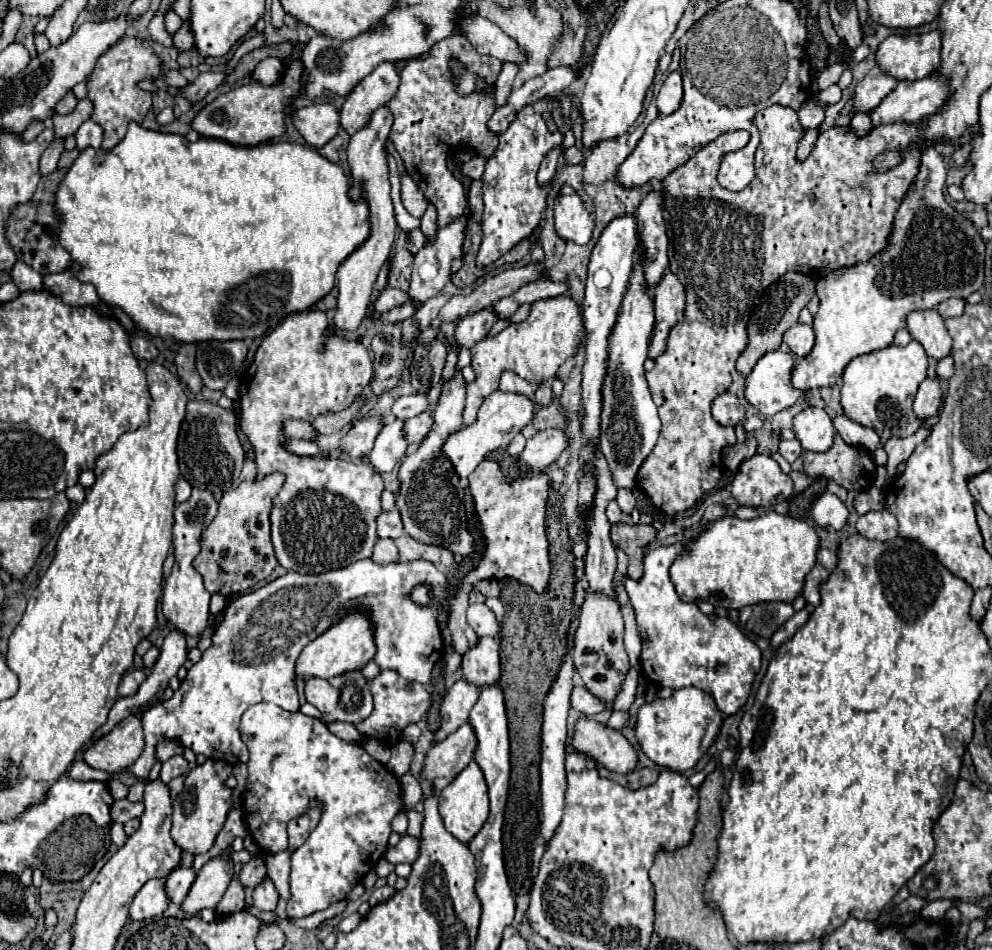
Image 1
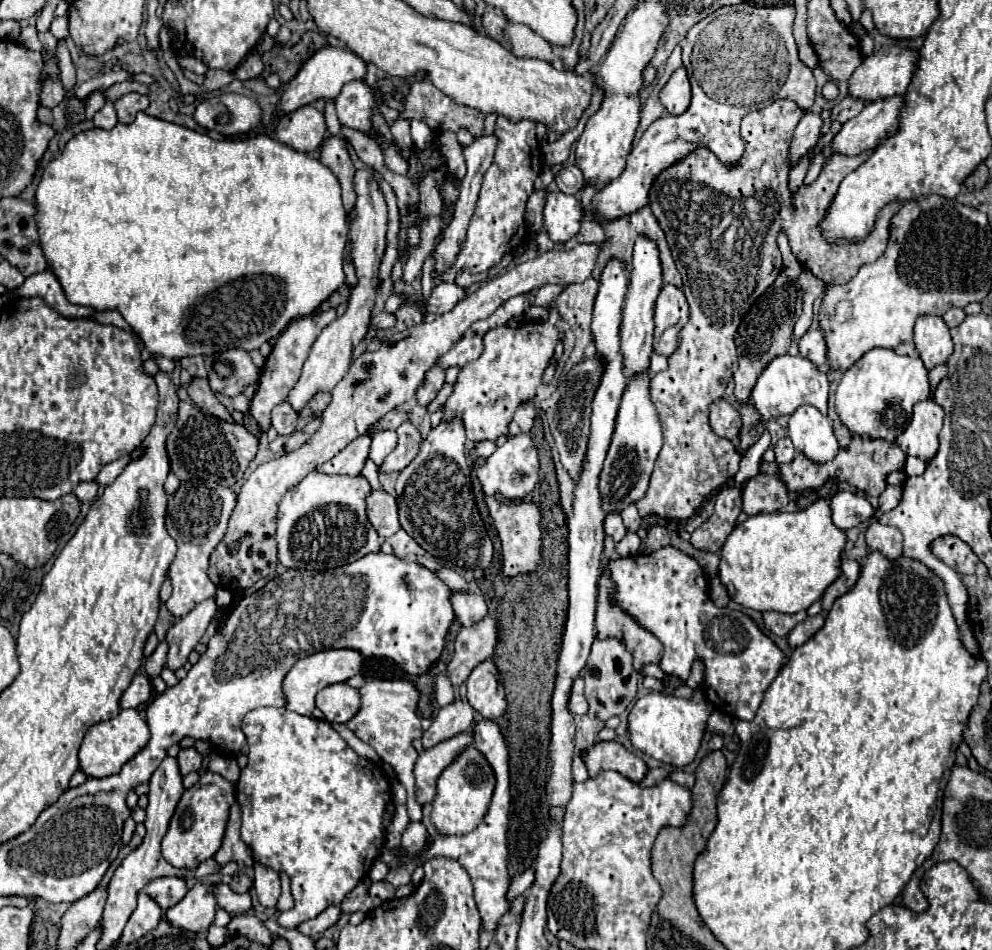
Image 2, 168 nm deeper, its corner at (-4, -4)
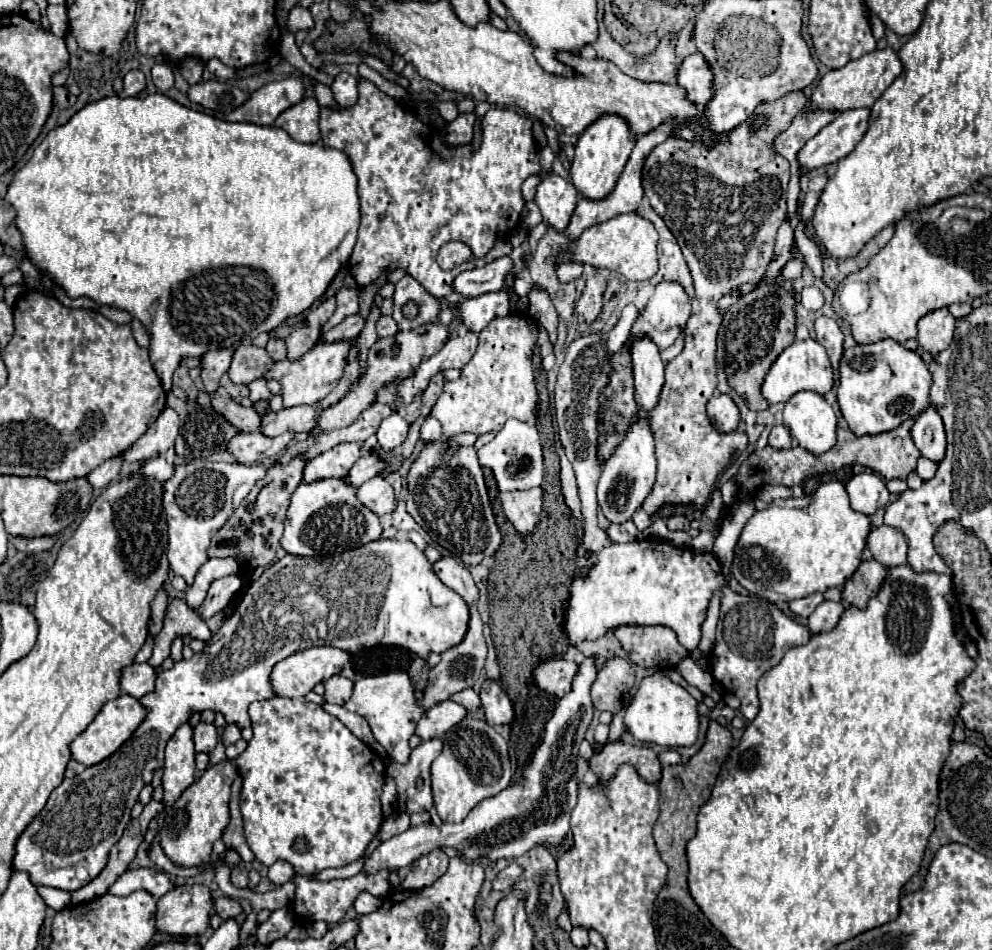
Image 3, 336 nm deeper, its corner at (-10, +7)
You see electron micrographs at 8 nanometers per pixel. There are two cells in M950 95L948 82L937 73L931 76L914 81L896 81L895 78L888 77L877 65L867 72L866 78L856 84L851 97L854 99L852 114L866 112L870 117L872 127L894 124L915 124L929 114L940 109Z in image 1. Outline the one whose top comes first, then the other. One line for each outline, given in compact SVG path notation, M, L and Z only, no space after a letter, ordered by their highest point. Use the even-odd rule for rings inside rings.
M877 65L867 72L866 78L856 84L854 92L851 97L854 99L854 106L852 106L852 114L860 112L870 112L876 108L880 101L884 99L894 88L898 81L895 78L888 77L882 72Z
M932 73L929 77L914 81L898 81L896 88L867 114L870 117L873 128L896 122L914 125L919 120L929 116L929 114L934 114L934 112L938 111L949 95L950 89L945 78L937 73Z

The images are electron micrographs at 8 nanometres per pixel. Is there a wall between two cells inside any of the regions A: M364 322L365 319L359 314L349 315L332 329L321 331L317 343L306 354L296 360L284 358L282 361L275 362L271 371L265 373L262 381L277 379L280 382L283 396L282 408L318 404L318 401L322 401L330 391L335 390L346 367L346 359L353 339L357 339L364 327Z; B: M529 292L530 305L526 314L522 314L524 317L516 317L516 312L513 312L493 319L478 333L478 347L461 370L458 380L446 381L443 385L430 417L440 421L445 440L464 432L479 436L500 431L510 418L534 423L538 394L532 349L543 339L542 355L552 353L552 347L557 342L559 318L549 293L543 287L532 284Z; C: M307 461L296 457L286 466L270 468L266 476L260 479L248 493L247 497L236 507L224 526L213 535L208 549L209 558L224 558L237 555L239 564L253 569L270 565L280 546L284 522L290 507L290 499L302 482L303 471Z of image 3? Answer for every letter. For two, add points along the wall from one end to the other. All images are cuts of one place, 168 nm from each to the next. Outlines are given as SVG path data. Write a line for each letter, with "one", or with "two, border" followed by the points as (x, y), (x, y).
A: two, border (317, 342), (347, 340), (351, 343)
B: two, border (525, 314), (528, 314), (538, 323), (553, 344)
C: one

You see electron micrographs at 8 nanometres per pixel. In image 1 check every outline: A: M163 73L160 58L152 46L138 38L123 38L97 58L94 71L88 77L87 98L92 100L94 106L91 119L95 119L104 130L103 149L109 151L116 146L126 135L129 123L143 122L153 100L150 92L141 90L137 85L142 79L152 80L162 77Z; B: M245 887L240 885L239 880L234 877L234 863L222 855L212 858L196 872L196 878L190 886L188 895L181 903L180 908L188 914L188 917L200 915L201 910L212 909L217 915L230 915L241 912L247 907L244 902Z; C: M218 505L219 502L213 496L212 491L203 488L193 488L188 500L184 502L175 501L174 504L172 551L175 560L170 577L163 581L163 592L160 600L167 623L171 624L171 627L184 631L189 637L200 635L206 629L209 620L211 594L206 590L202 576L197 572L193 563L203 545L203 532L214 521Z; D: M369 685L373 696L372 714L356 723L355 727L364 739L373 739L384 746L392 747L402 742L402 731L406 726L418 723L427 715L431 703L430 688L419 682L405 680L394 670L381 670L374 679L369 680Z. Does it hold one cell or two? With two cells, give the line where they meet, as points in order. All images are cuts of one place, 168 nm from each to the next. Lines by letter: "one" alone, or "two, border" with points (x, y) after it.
A: one
B: two, border (233, 876), (215, 905), (215, 909)
C: one
D: one

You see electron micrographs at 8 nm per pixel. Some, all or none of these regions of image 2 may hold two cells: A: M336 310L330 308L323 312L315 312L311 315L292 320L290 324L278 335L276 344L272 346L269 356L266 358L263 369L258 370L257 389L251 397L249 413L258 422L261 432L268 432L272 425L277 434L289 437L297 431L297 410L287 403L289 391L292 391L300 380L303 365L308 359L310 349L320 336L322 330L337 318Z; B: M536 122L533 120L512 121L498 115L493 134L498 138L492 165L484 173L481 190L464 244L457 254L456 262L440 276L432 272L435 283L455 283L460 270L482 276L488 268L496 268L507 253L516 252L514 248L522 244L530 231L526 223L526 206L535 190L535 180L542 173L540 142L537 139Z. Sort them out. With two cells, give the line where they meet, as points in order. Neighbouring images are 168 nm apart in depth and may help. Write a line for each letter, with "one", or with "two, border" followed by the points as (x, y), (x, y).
A: two, border (286, 402), (281, 401), (271, 411), (271, 424)
B: one

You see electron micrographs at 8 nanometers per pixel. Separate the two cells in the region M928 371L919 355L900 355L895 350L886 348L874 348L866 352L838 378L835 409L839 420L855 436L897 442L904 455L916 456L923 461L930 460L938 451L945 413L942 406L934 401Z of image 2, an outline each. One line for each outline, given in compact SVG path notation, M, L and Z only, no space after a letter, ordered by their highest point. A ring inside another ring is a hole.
M874 348L859 358L850 369L840 374L836 390L835 409L840 421L855 436L895 442L911 420L913 406L932 394L928 371L919 355L900 355L895 350Z
M932 394L917 402L906 430L895 441L904 455L916 456L923 461L934 457L938 451L944 417L944 409L934 401Z

